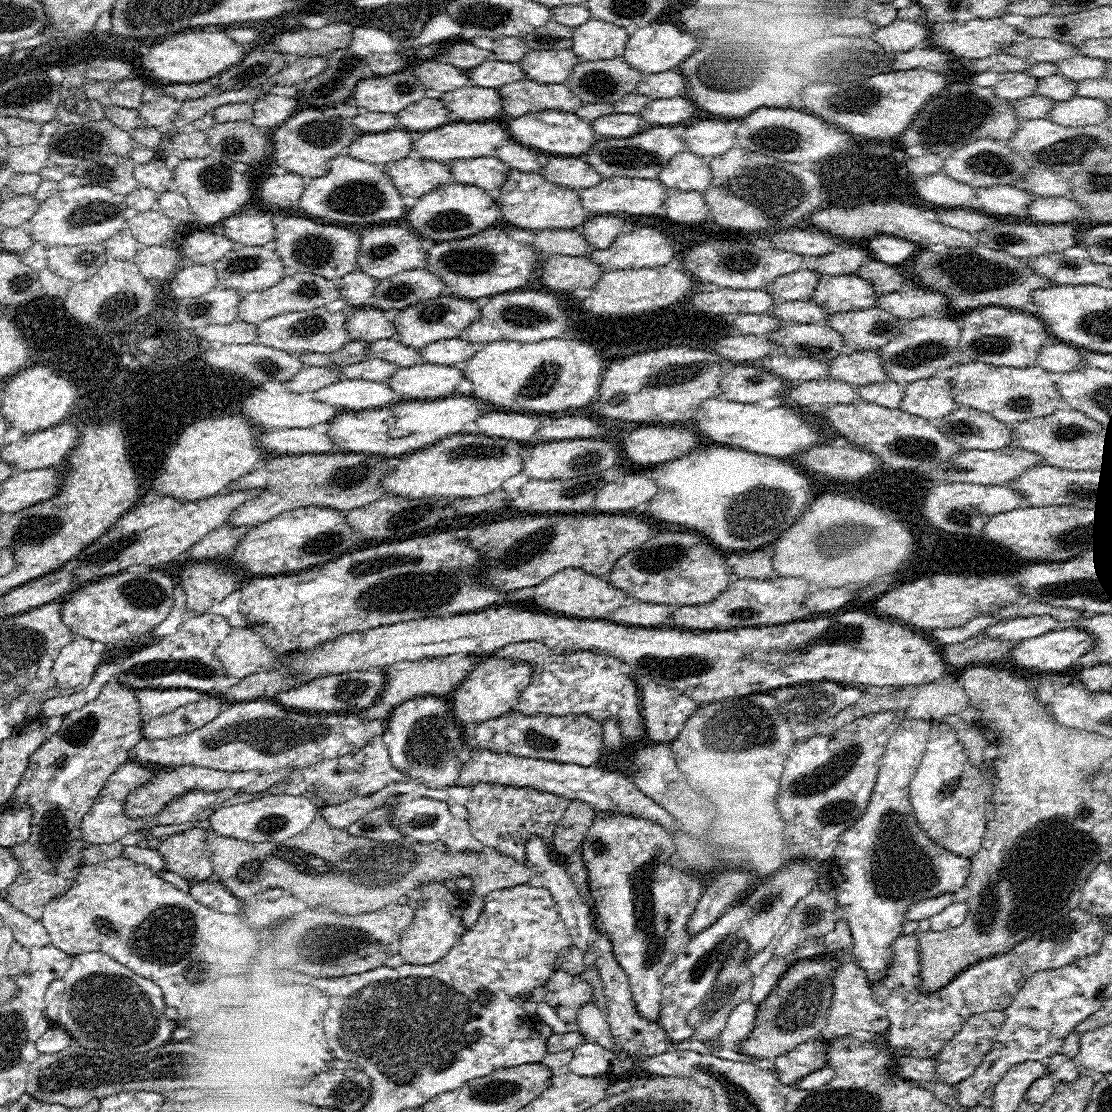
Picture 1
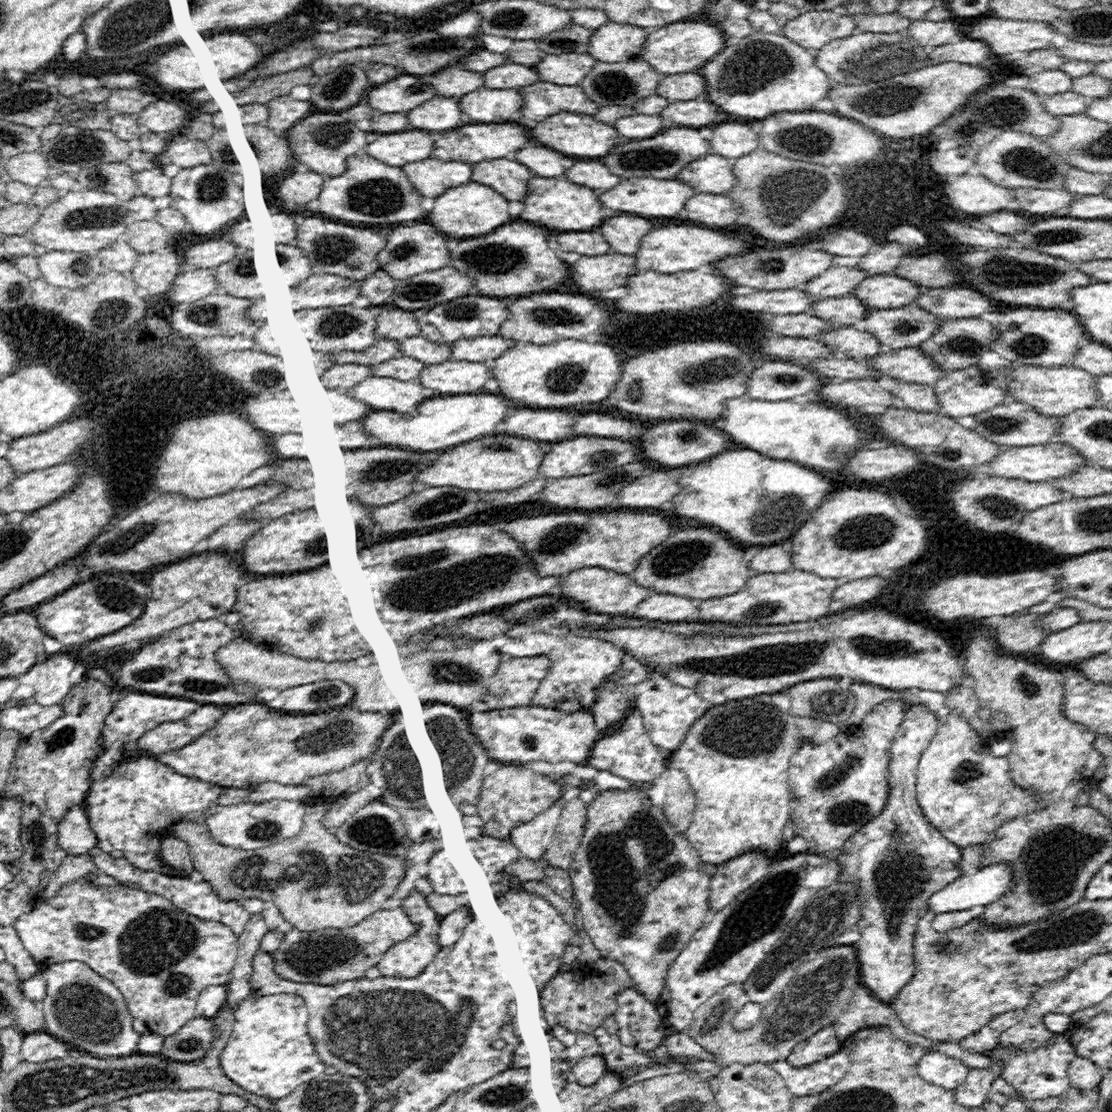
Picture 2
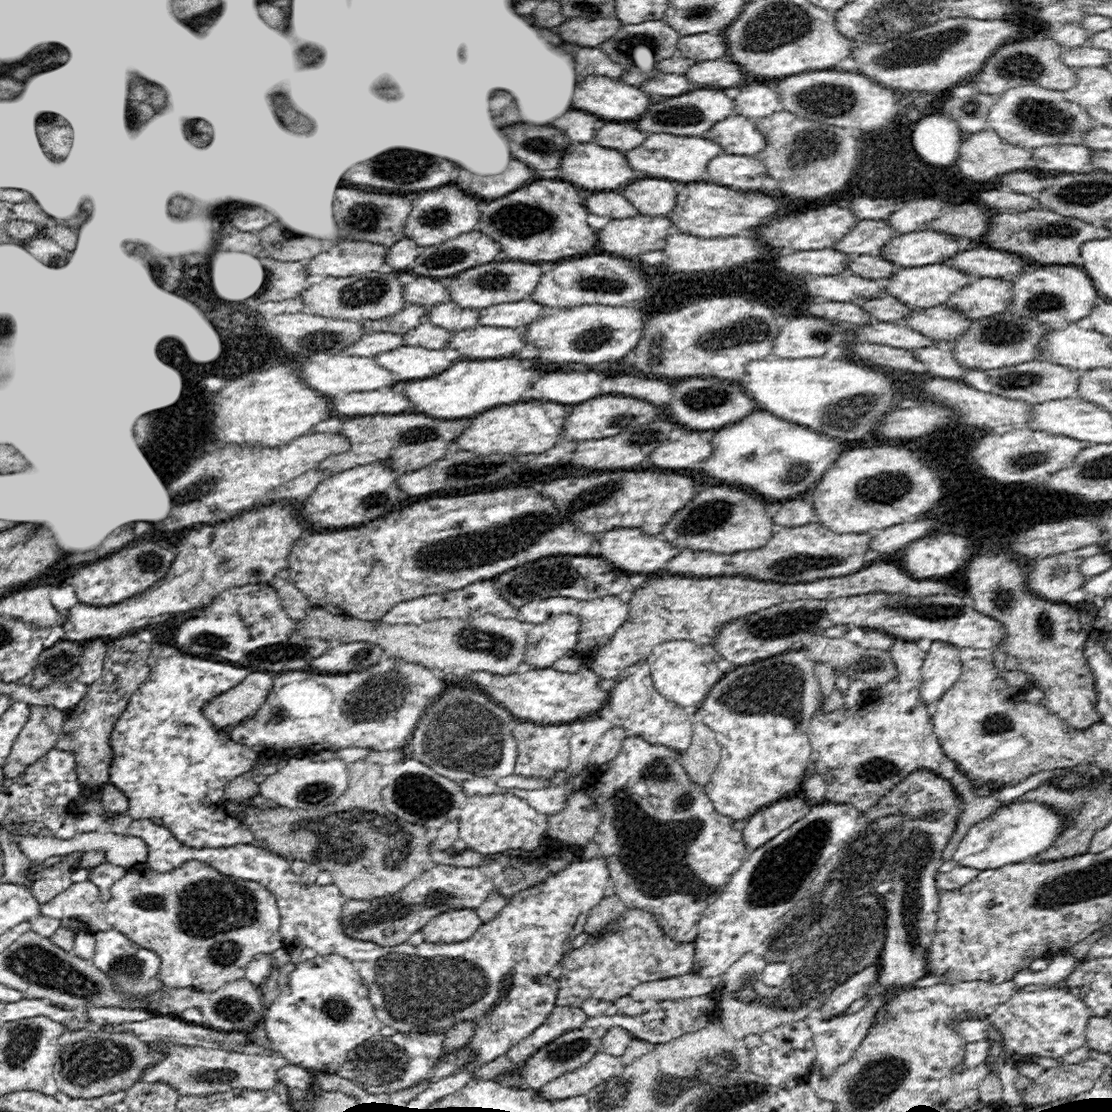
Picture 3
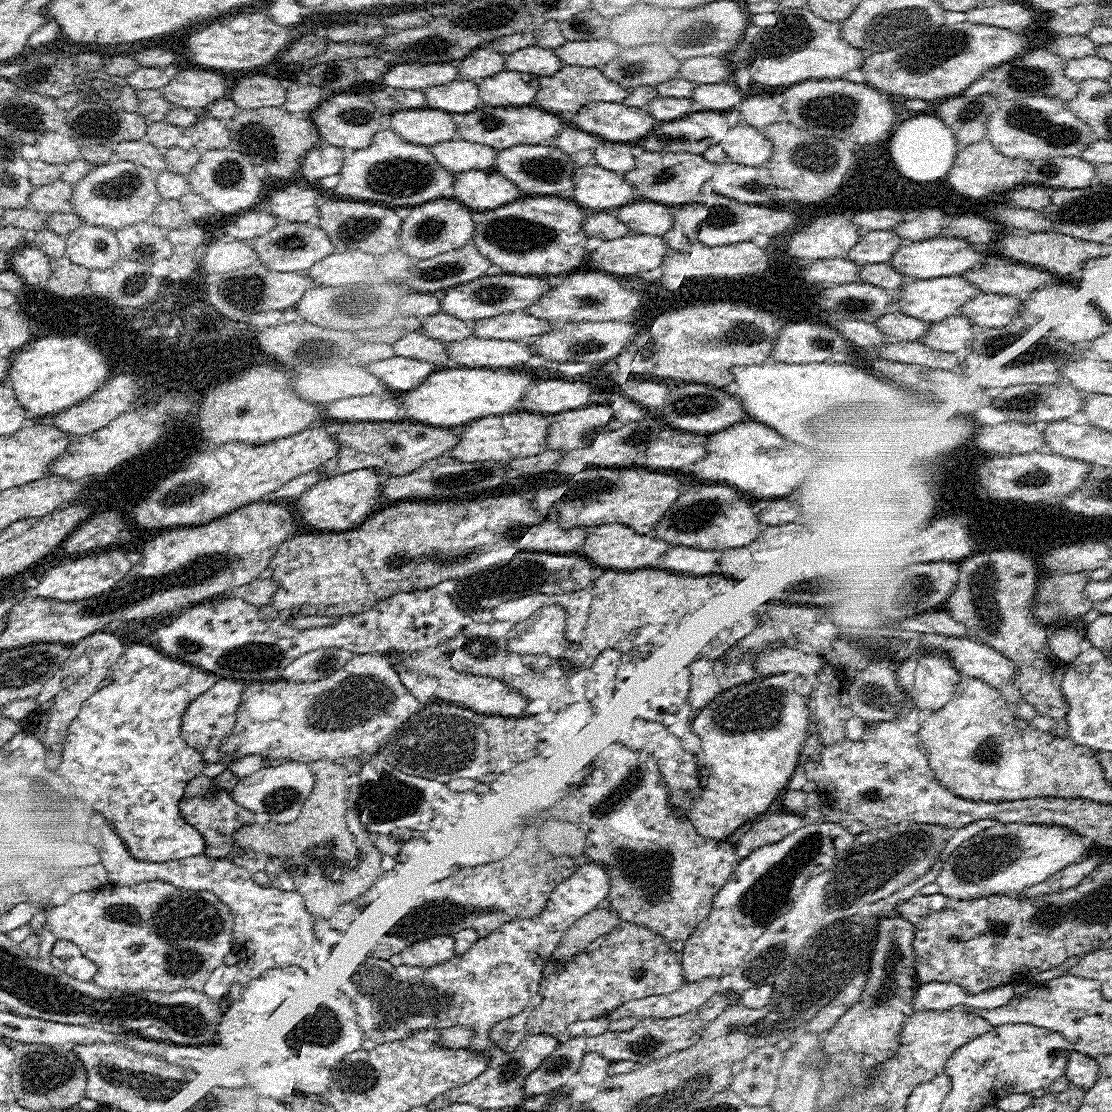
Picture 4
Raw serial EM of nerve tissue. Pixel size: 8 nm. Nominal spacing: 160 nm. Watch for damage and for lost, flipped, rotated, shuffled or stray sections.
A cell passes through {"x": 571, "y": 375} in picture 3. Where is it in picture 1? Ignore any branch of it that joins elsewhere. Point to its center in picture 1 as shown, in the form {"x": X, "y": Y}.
{"x": 525, "y": 428}

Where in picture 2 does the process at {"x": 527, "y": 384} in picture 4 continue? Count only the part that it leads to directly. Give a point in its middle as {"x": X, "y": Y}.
{"x": 440, "y": 424}

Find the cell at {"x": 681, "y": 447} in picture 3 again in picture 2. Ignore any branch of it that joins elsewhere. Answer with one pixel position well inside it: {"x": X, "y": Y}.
{"x": 653, "y": 491}

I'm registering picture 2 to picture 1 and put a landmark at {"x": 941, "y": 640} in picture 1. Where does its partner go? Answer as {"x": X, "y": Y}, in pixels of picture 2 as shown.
{"x": 952, "y": 636}

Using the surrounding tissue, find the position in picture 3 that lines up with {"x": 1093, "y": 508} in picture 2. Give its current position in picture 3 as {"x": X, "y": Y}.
{"x": 1104, "y": 458}

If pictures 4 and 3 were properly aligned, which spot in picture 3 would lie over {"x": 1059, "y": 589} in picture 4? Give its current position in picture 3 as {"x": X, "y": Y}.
{"x": 1065, "y": 564}

